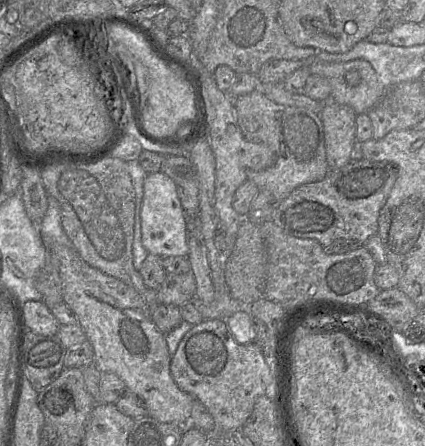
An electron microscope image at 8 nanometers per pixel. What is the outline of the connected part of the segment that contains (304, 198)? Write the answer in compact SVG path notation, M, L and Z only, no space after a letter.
M364 158L352 159L345 166L330 169L318 182L301 185L279 202L271 221L286 233L298 237L315 239L326 253L345 253L364 246L373 235L378 234L378 218L398 177L398 167L390 162L374 162Z

